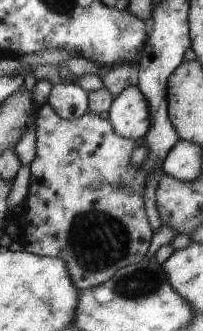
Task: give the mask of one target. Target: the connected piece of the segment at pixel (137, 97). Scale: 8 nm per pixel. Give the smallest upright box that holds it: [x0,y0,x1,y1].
[107,86,152,142]

